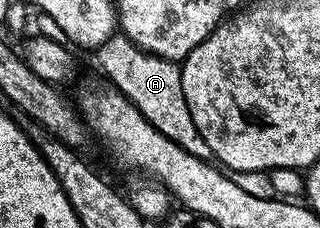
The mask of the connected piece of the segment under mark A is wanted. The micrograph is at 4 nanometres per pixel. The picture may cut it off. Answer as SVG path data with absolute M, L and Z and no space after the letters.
M122 33L108 38L96 49L96 55L103 73L111 82L109 84L131 100L148 123L152 123L168 140L174 141L182 150L204 163L213 164L217 160L213 149L206 144L205 138L194 125L189 106L186 105L185 93L182 91L181 71L177 62L146 53L140 47L134 46Z

